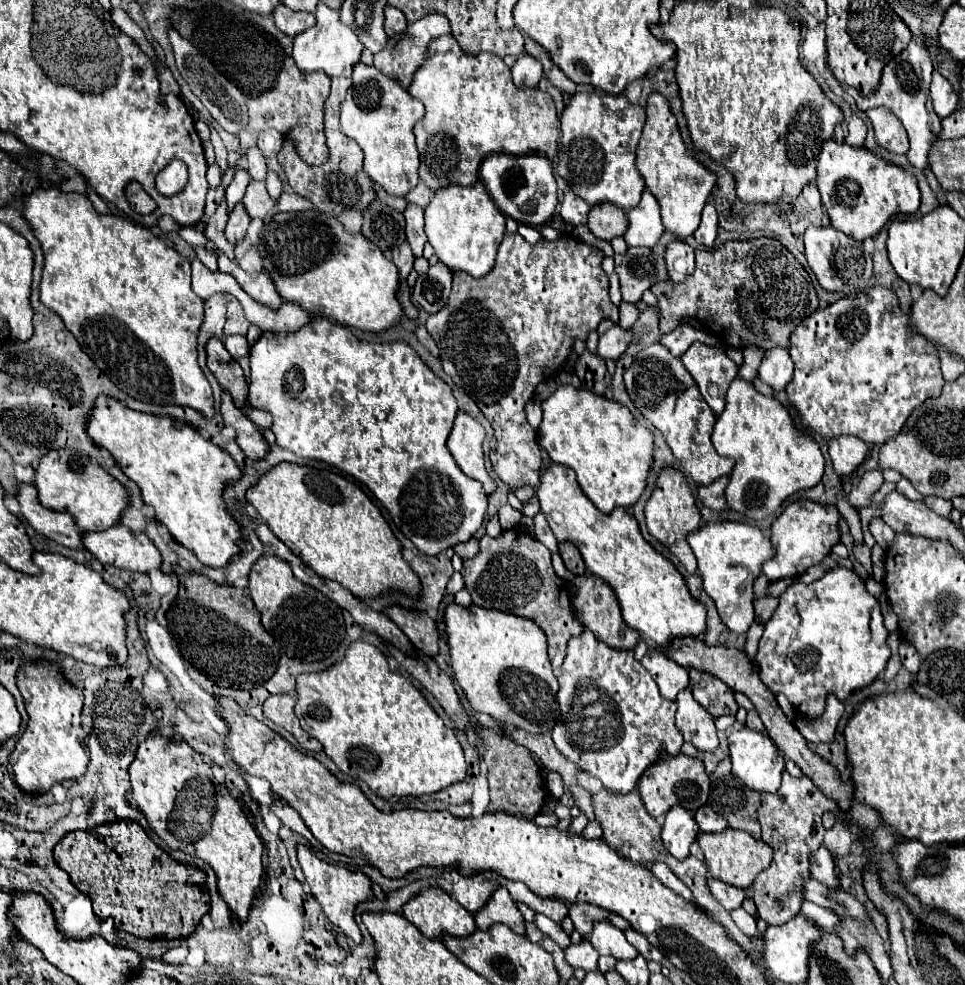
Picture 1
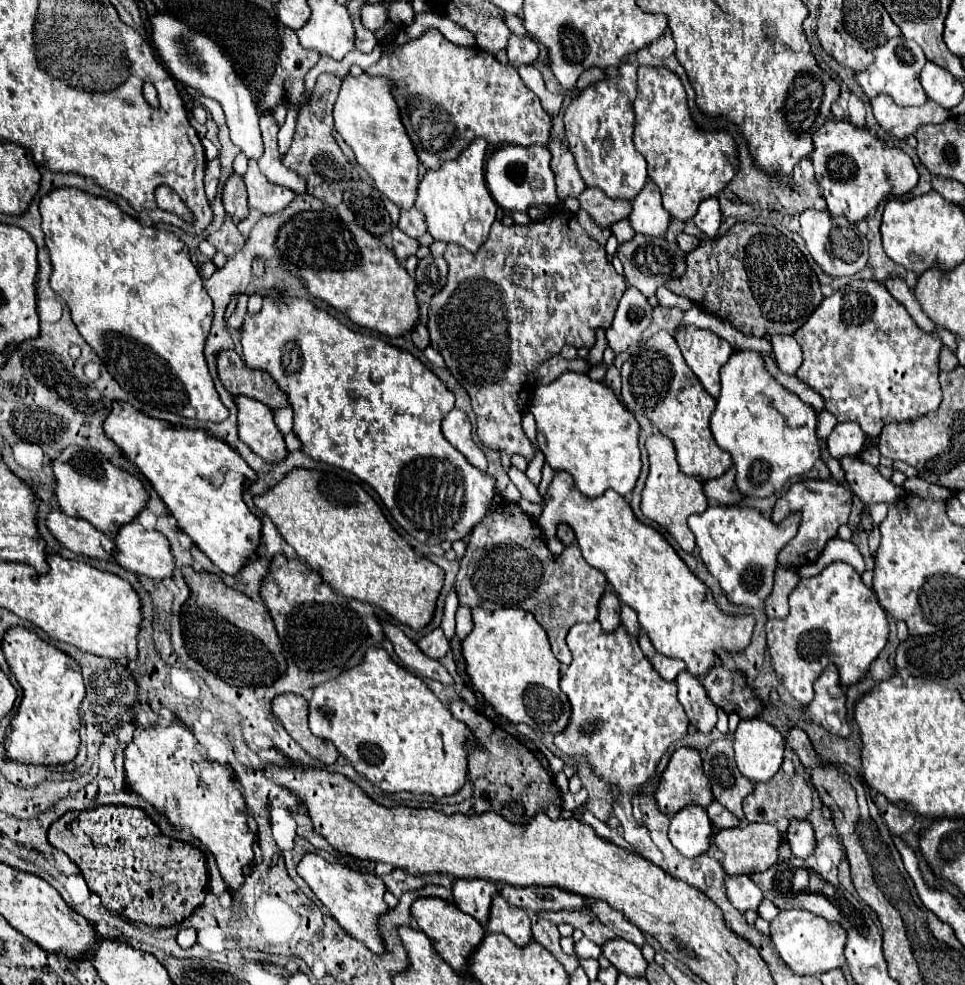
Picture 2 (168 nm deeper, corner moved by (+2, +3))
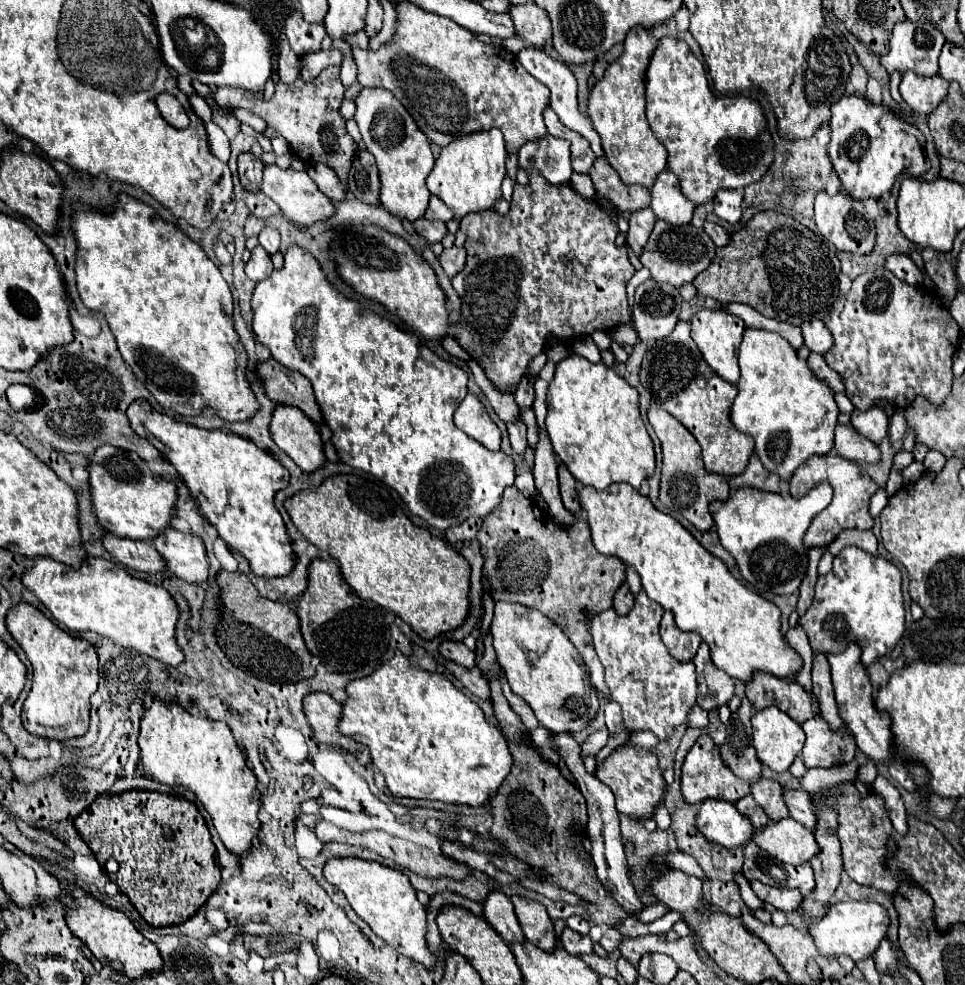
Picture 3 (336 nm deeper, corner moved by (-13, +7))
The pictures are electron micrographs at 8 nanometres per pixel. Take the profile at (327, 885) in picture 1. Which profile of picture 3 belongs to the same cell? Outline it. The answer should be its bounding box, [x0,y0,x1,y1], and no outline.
[324,857,436,969]

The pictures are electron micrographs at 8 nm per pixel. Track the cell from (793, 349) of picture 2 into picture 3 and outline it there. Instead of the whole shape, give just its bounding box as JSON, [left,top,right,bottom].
[802,319,834,353]

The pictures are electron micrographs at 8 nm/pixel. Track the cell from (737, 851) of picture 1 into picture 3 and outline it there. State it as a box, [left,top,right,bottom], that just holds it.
[752,819,820,865]

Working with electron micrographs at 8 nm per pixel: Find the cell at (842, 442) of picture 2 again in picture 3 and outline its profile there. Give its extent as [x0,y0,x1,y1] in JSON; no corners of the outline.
[852,407,888,443]

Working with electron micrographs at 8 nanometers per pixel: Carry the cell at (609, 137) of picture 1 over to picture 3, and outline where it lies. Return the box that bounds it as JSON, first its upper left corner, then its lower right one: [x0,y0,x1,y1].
[588,27,668,189]

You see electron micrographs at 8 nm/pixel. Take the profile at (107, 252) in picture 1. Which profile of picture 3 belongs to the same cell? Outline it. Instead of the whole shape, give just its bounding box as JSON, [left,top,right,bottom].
[72,193,260,421]

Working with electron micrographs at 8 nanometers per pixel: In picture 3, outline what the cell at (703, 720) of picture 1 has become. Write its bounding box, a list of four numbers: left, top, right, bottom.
[694,643,734,711]

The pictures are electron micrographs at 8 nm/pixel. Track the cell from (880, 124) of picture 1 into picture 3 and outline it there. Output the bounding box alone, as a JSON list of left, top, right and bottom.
[900,71,948,115]

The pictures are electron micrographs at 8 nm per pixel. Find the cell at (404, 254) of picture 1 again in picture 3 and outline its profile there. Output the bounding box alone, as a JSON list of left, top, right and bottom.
[414,217,448,245]

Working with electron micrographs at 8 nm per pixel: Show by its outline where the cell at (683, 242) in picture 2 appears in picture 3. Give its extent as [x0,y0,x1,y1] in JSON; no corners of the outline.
[704,221,730,247]

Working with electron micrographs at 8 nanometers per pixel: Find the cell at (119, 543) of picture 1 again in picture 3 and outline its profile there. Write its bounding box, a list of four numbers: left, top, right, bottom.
[152,529,210,583]

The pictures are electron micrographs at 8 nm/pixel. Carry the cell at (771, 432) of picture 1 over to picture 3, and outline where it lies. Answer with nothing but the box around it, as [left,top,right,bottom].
[732,327,840,481]

